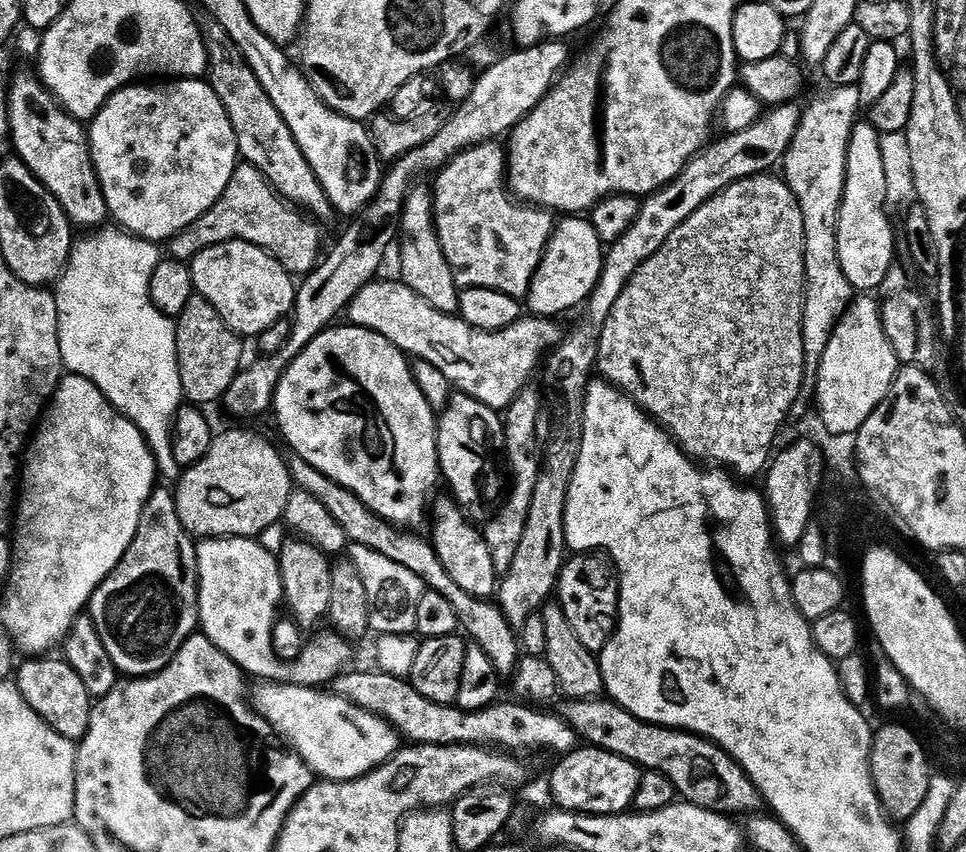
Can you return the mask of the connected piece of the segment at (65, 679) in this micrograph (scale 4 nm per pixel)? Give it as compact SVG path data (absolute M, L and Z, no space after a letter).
M30 658L26 664L17 667L14 672L14 683L26 698L26 702L46 721L51 728L67 740L79 742L88 732L88 723L94 698L86 690L82 678L63 659Z

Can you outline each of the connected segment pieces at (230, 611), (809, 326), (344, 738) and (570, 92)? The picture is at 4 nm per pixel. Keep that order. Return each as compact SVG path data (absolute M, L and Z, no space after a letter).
M208 538L196 548L196 596L194 607L198 617L199 631L226 658L235 662L249 677L264 676L268 668L278 664L272 645L272 632L280 615L280 604L285 603L284 583L280 577L280 561L277 553L267 552L256 538Z
M838 87L828 90L828 94L814 101L803 111L799 130L796 131L791 145L782 158L784 180L799 202L804 215L804 370L815 374L820 368L822 354L826 354L826 346L830 342L832 332L836 329L836 321L848 309L854 289L839 265L836 253L836 221L842 206L845 186L847 159L850 154L848 144L852 128L858 112L861 111L859 90L857 87Z
M266 684L254 692L254 700L264 702L262 716L292 742L295 755L326 782L362 778L389 763L402 747L401 733L384 717L328 690L315 692L312 688Z
M593 50L587 55L592 60L592 66L583 64L582 61L579 61L574 68L572 66L539 102L537 109L529 112L510 130L508 134L510 142L508 146L506 144L508 186L509 184L511 186L509 189L521 201L526 200L524 202L552 212L564 212L560 214L566 216L587 213L608 195L616 194L616 184L612 184L612 176L607 176L603 169L603 145L599 118L602 86L598 82L600 58Z

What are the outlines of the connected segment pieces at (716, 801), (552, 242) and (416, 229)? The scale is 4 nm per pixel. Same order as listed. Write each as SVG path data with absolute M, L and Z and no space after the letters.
M593 698L590 700L569 700L563 701L563 705L560 709L558 709L558 714L561 718L563 718L573 729L579 734L584 736L587 741L587 743L591 747L596 747L600 749L606 750L608 753L614 753L618 754L622 758L626 758L628 761L632 761L635 764L639 765L641 769L647 770L647 771L654 771L654 772L661 772L664 776L667 776L670 778L672 785L675 786L677 793L679 794L679 797L686 801L687 803L694 804L694 805L700 805L703 808L711 808L718 812L723 812L730 816L739 816L738 814L742 814L742 816L749 816L749 815L757 815L758 813L761 813L764 808L763 803L763 796L760 795L760 792L757 790L757 788L754 786L752 780L749 778L748 775L742 770L741 766L735 759L733 759L732 756L729 755L728 752L722 751L721 748L719 748L719 745L716 744L715 741L707 740L704 737L698 736L695 733L688 733L686 731L683 731L681 729L671 729L662 727L659 724L650 724L646 723L644 720L638 719L637 716L634 716L630 714L625 708L622 708L618 706L616 703L612 702L611 699L608 698Z
M564 218L552 230L538 270L528 288L526 308L531 315L557 318L563 312L585 303L591 296L604 269L606 246L598 238L591 219Z
M413 187L404 200L398 224L401 234L404 235L404 245L400 248L399 279L434 310L445 314L459 313L461 289L456 283L452 267L446 262L440 240L437 238L433 193L429 189L427 192L424 188Z

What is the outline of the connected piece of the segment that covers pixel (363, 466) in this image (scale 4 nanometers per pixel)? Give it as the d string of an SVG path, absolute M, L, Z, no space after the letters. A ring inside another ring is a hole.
M329 326L323 332L318 333L283 369L280 380L276 384L276 395L272 397L272 408L274 413L276 412L276 424L280 427L280 432L284 435L285 442L292 447L291 451L308 462L314 470L320 471L322 474L330 477L334 483L340 484L346 490L352 492L364 503L369 511L388 521L391 525L399 526L405 530L415 529L415 524L420 524L424 520L424 507L428 504L428 495L431 494L432 487L435 486L436 480L438 484L438 481L441 479L440 459L436 449L437 413L435 411L432 413L432 404L424 397L424 392L420 389L420 384L416 381L416 376L412 373L411 366L408 365L411 364L409 357L405 356L403 352L399 352L396 349L396 345L391 344L386 338L382 338L382 334L371 332L369 328L358 328L355 326L347 326L348 328L336 327ZM340 408L372 408L372 412L376 417L371 420L368 416L351 416L348 412L340 412ZM399 412L404 416L416 416L416 432L414 429L408 428L406 421L395 420L392 417L398 415ZM415 440L416 456L414 453L408 452L408 444L414 443Z

